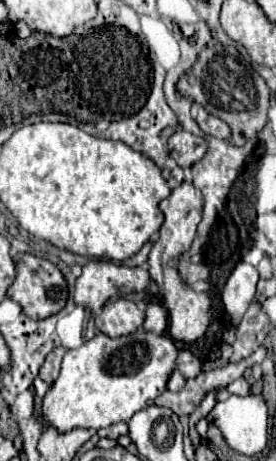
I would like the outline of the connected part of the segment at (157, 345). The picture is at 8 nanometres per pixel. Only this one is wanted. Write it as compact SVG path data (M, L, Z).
M137 329L131 335L111 339L103 333L97 333L93 339L85 341L79 349L69 349L61 363L61 373L55 385L43 397L43 415L45 419L61 433L71 431L75 427L85 429L101 429L107 425L115 425L119 421L127 423L139 409L145 409L157 395L167 389L167 381L171 373L177 369L179 349L175 347L169 335L155 335L145 329Z

